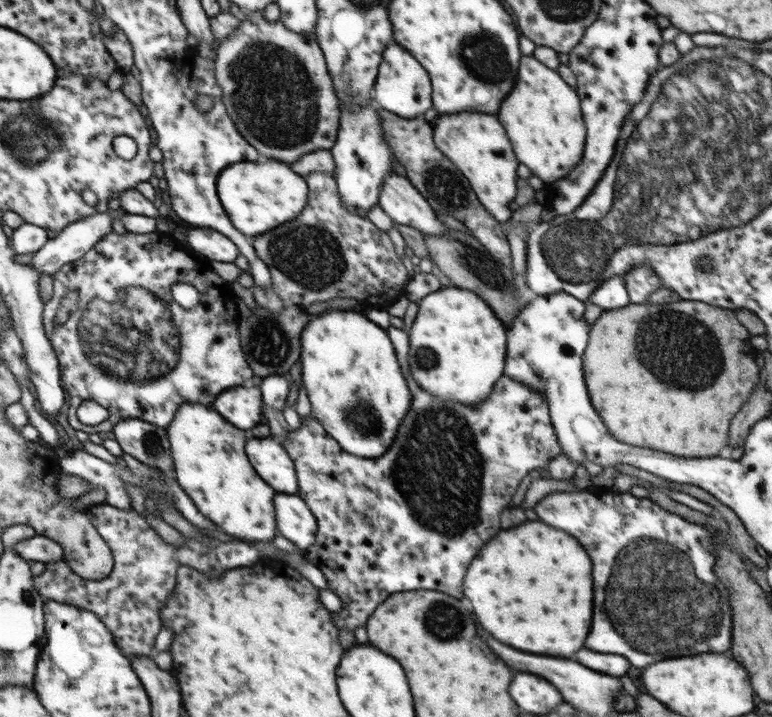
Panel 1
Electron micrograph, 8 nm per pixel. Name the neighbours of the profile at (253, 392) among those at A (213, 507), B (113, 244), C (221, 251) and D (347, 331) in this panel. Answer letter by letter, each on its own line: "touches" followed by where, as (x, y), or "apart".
A: touches (228, 422)
B: touches (227, 389)
C: apart
D: apart

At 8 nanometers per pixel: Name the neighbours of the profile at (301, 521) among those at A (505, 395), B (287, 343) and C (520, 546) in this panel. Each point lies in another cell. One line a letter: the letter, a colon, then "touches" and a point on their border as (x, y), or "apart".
A: touches (313, 515)
B: apart
C: apart

